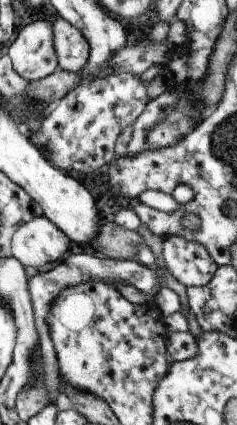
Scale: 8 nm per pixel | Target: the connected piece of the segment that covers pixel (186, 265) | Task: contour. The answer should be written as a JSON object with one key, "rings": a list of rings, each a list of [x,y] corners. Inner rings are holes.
{"rings":[[[167,236],[163,238],[161,250],[167,270],[186,287],[206,286],[213,278],[217,268],[219,268],[215,260],[209,256],[209,252],[207,252],[207,248],[203,244],[185,240],[183,236]]]}

